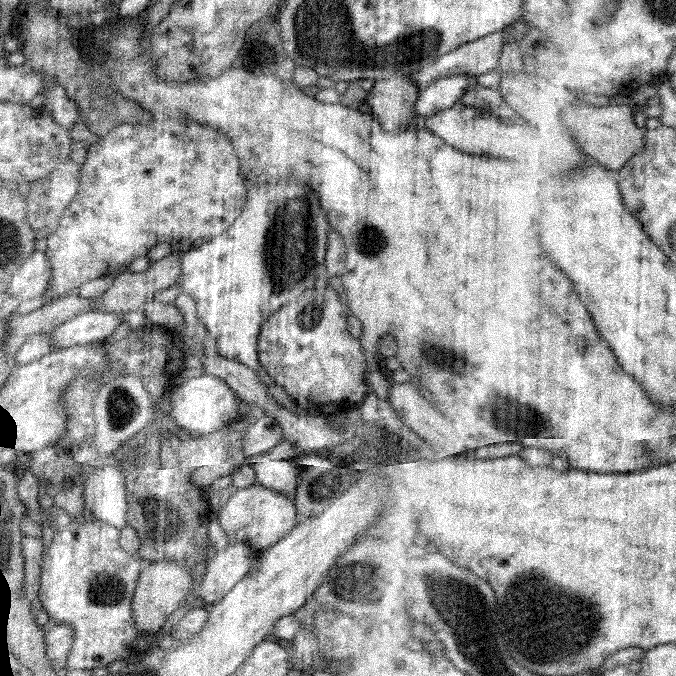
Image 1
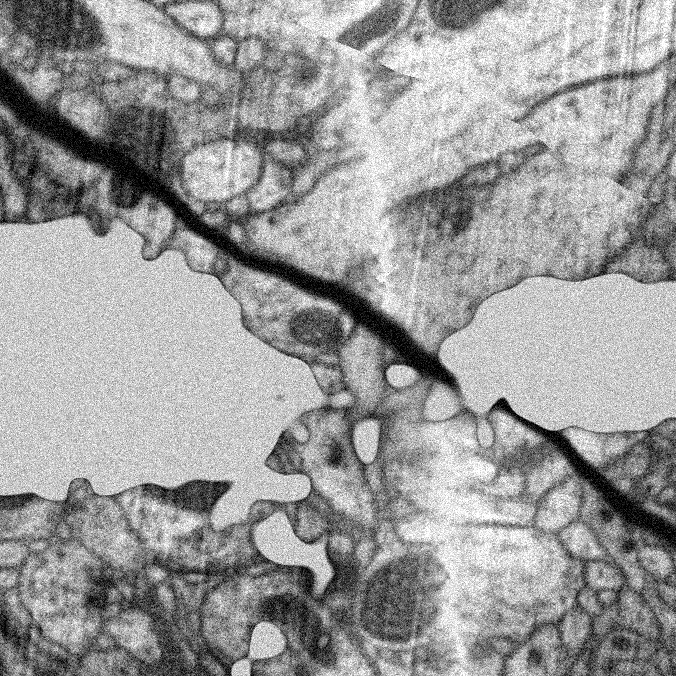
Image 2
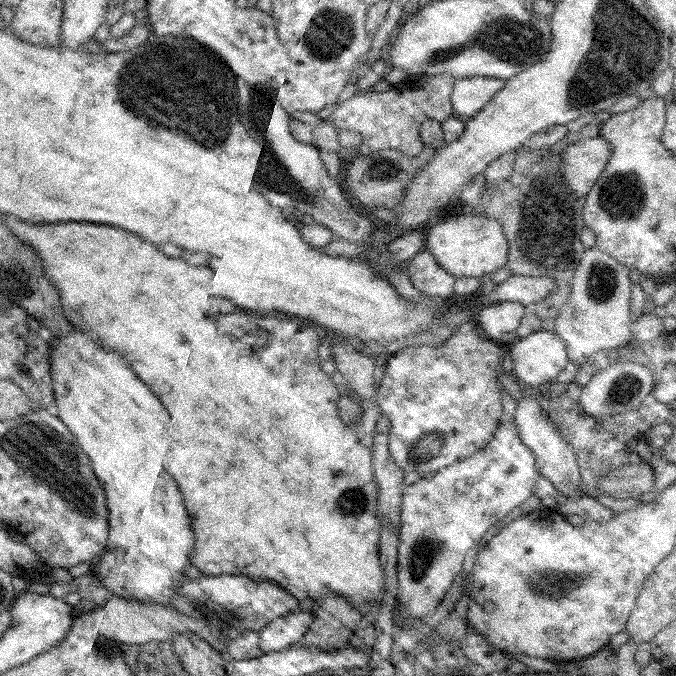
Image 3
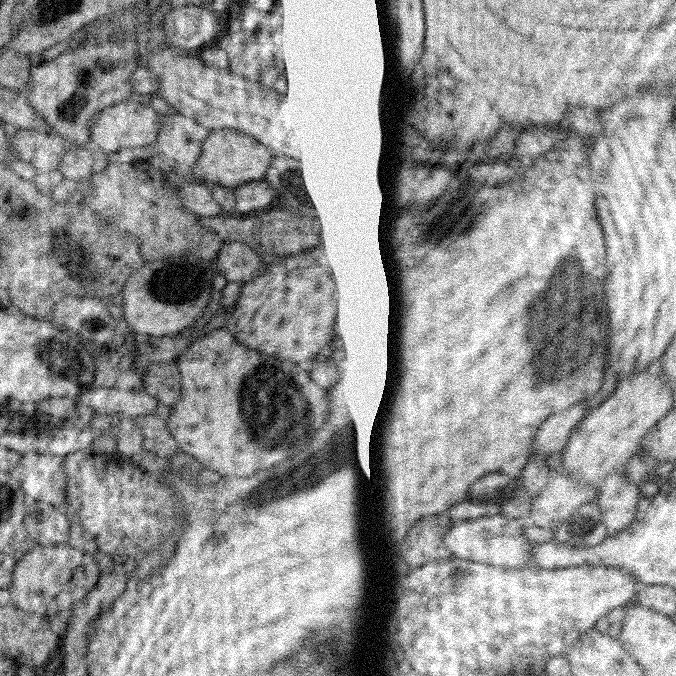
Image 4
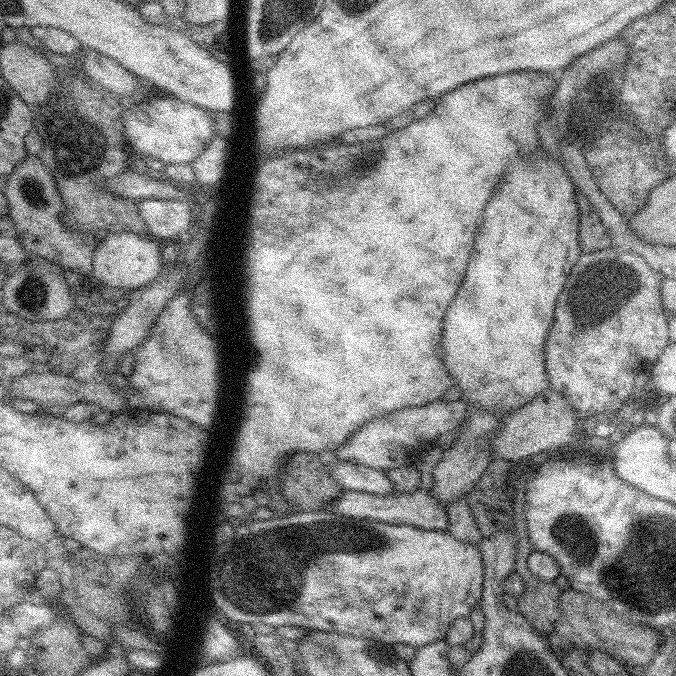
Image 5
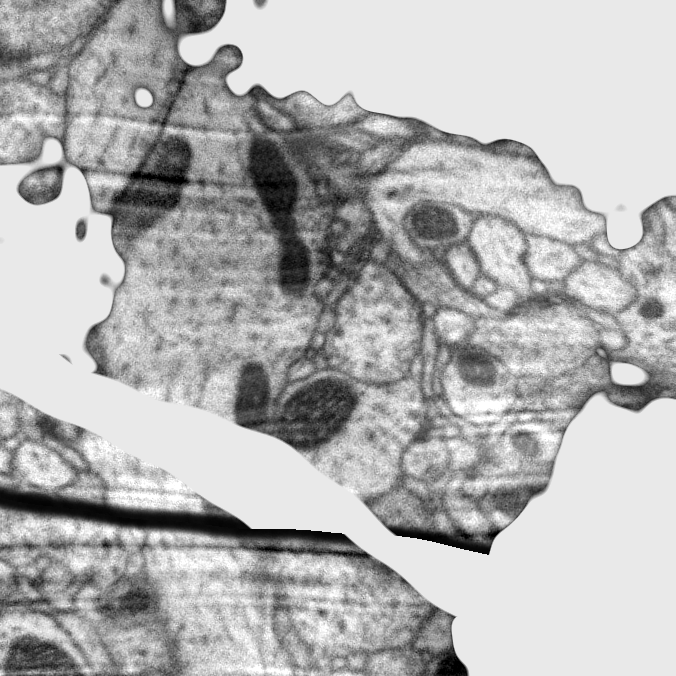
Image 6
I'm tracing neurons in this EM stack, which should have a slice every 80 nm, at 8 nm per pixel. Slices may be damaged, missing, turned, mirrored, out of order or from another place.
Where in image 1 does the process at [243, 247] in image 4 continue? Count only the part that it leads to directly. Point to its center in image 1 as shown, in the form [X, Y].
[263, 435]

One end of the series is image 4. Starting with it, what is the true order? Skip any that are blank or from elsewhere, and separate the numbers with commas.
4, 6, 1, 5, 3, 2

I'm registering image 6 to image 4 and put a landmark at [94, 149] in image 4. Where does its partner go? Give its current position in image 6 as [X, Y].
[610, 318]

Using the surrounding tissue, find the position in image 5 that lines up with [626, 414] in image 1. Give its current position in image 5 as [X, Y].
[471, 143]

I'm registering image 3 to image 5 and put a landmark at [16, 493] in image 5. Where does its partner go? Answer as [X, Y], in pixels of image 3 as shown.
[660, 580]

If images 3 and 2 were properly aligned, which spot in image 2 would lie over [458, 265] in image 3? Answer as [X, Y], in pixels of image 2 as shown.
[241, 185]

